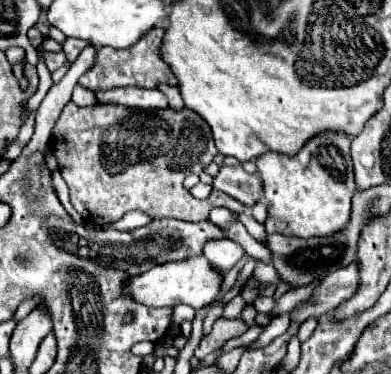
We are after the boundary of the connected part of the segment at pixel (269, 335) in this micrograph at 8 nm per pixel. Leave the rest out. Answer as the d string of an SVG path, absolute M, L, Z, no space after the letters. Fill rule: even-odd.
M282 315L282 317L278 317L278 319L272 319L268 325L266 325L266 329L264 329L264 333L260 335L260 339L258 339L258 343L256 345L250 345L250 349L254 349L254 347L264 347L264 345L268 345L274 337L278 337L278 335L282 335L286 329L288 329L288 325L290 325L290 315Z

